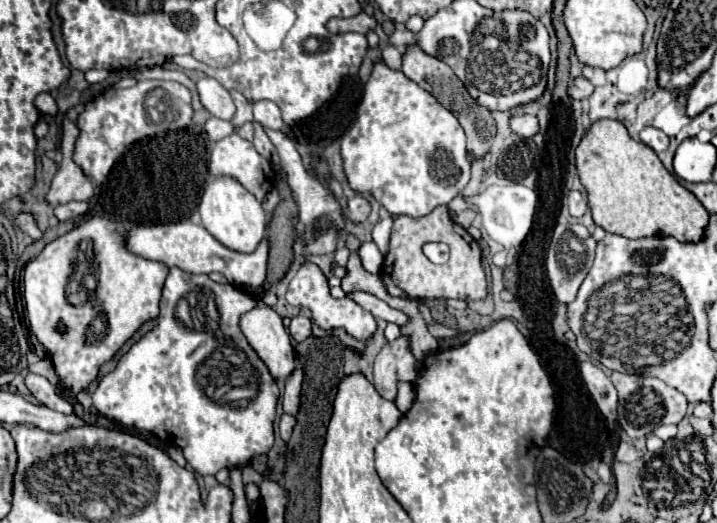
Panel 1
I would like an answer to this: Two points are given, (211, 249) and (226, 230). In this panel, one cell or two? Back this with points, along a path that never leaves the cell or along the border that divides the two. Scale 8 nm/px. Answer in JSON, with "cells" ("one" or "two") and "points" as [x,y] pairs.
{"cells":"two","points":[[199,222],[222,245],[225,245],[228,249],[236,250],[238,253],[253,253],[253,250],[256,250],[257,246],[267,238]]}

